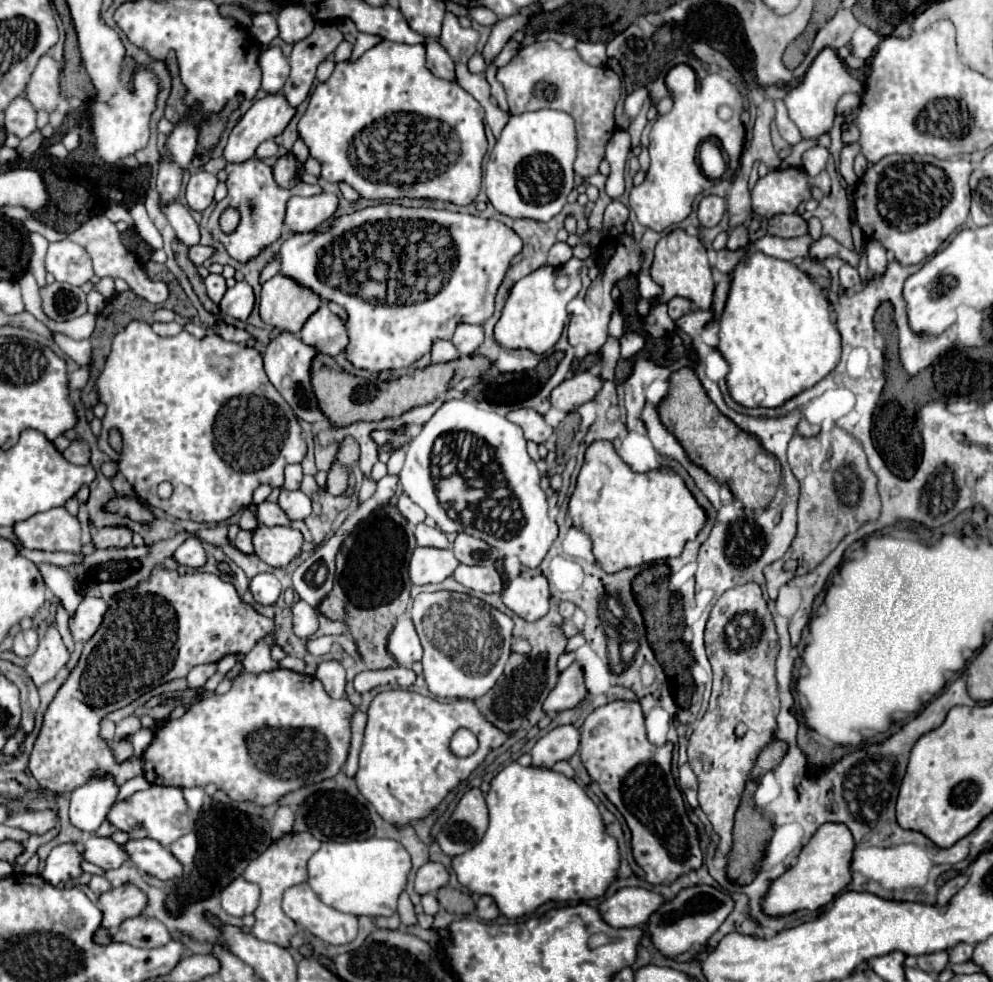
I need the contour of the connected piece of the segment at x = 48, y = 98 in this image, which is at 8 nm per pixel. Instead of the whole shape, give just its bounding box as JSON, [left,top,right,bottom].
[25,56,61,112]

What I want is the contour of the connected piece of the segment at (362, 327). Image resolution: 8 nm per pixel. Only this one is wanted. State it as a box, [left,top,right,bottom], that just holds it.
[275,204,523,372]

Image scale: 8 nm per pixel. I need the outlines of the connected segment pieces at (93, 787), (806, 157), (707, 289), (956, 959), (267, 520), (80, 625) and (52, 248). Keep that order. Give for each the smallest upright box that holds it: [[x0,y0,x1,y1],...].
[[69,778,117,834],[801,146,829,176],[651,230,715,310],[949,944,973,964],[257,502,291,526],[69,596,107,642],[45,240,93,286]]

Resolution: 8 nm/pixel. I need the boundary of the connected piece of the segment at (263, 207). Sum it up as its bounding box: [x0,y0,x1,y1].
[209,158,321,262]

